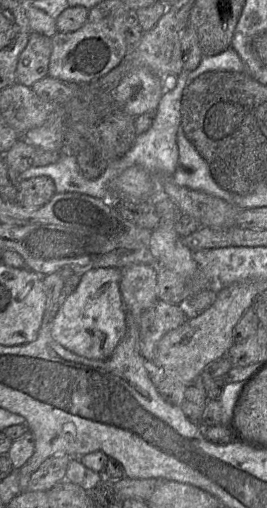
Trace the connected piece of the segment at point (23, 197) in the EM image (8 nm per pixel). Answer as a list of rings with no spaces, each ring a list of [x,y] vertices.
[[[39,176],[20,181],[16,203],[25,208],[39,208],[56,194],[54,181]]]

